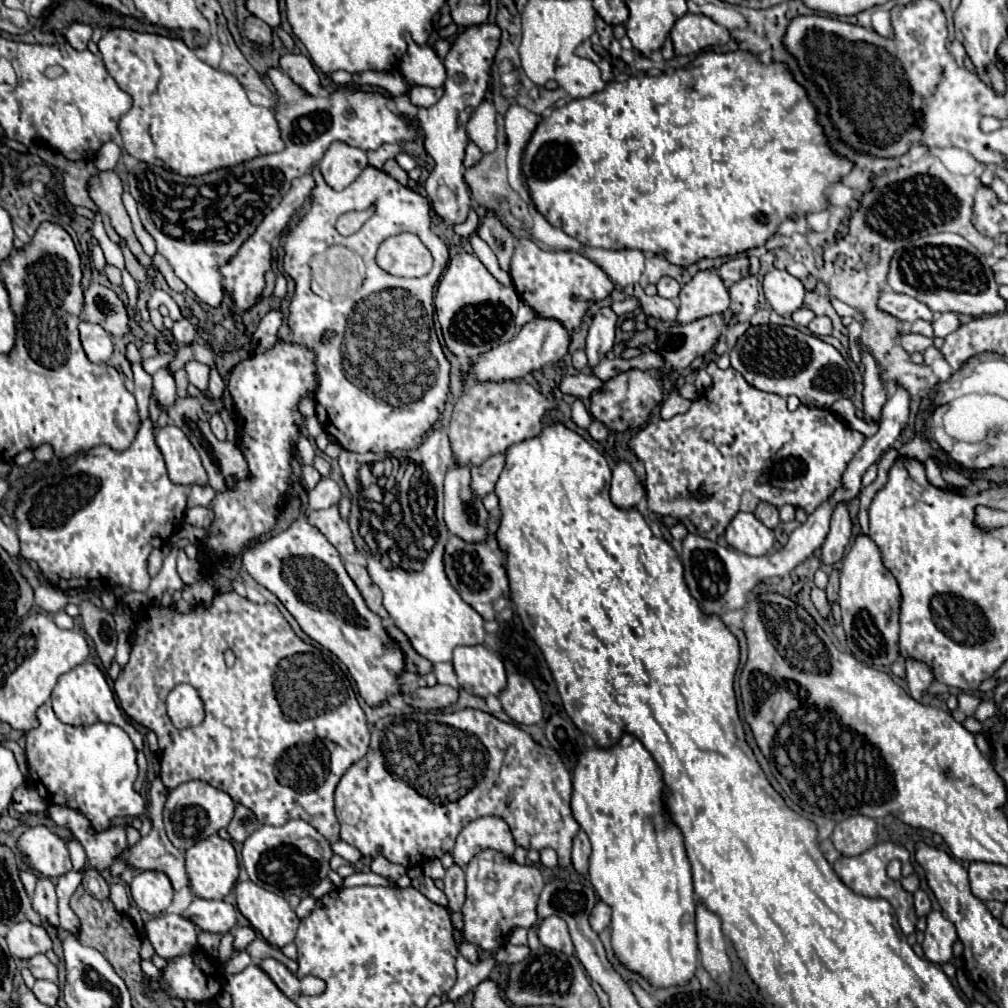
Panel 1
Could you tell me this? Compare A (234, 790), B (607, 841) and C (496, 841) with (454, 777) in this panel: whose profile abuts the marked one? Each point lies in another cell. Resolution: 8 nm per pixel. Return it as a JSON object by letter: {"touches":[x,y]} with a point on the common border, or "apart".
{"A":{"touches":[343,775]},"B":{"touches":[570,801]},"C":{"touches":[482,817]}}

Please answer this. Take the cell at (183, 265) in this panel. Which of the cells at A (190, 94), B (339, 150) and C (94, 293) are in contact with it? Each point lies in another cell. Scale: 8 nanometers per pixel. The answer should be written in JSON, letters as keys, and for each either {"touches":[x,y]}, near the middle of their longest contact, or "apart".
{"A":{"touches":[223,166]},"B":{"touches":[341,142]},"C":"apart"}

